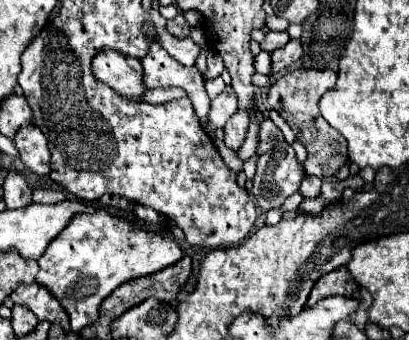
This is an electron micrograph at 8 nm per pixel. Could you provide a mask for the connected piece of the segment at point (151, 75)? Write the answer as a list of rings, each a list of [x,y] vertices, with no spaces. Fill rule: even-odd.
[[[157,41],[151,43],[149,53],[141,59],[143,65],[143,85],[147,89],[157,87],[181,87],[191,99],[197,117],[205,119],[209,113],[209,97],[205,91],[205,79],[197,67],[185,67],[175,61]]]

